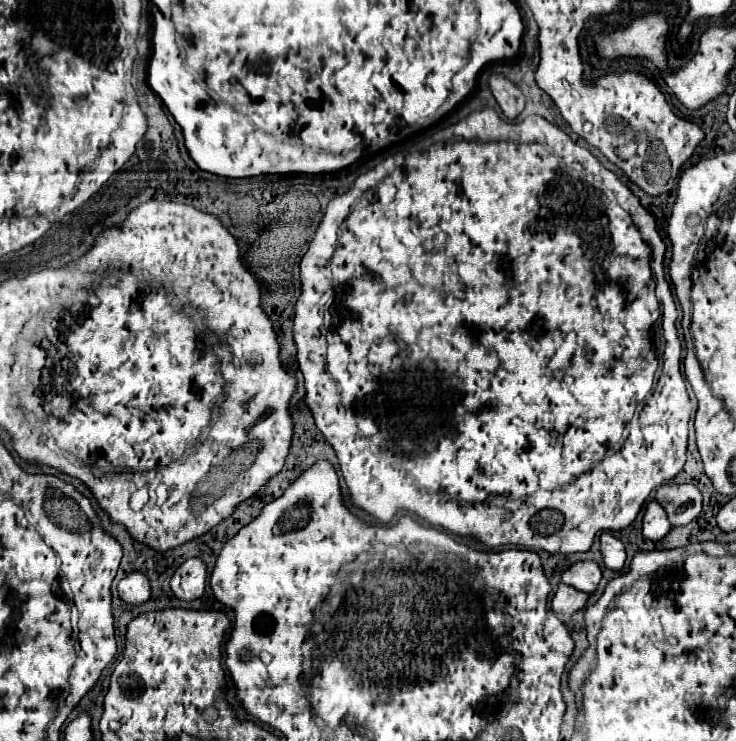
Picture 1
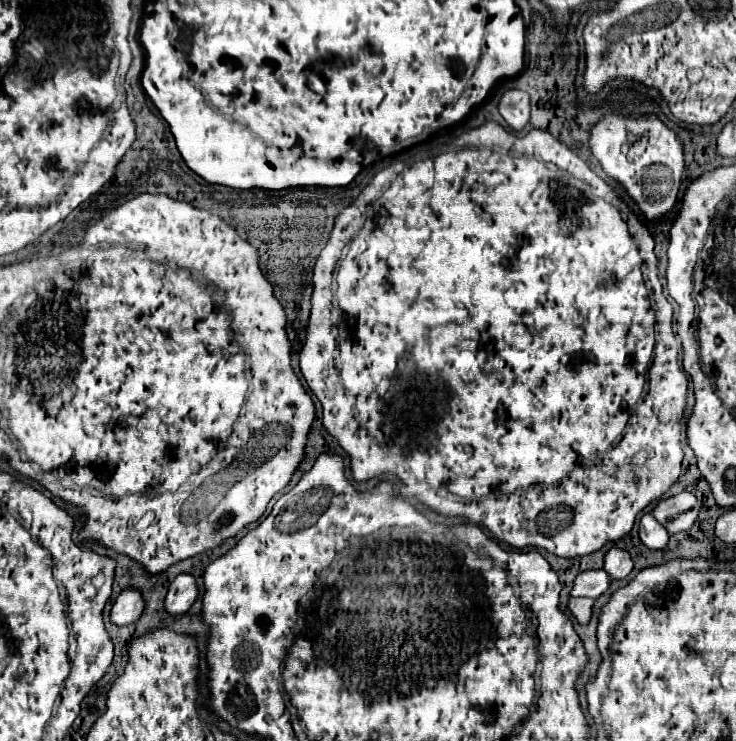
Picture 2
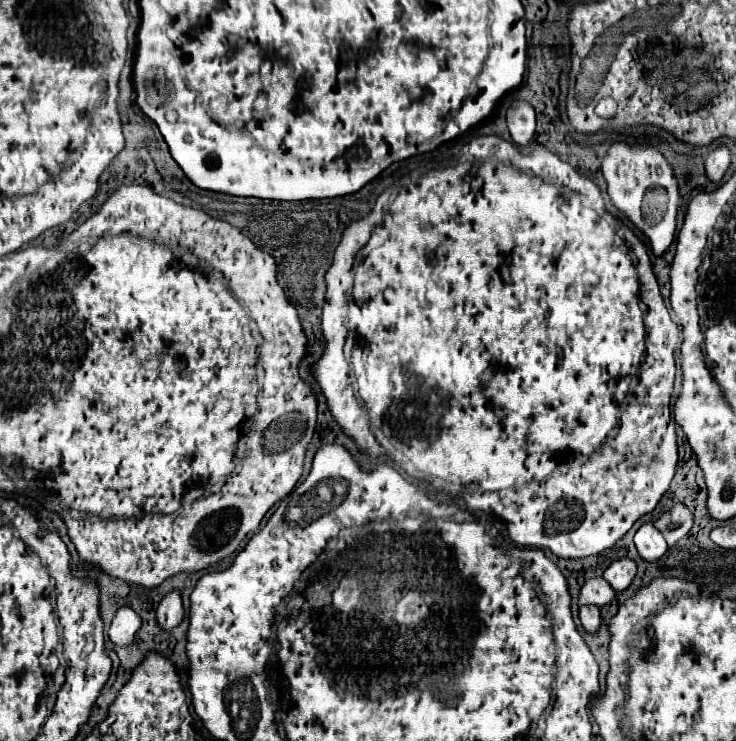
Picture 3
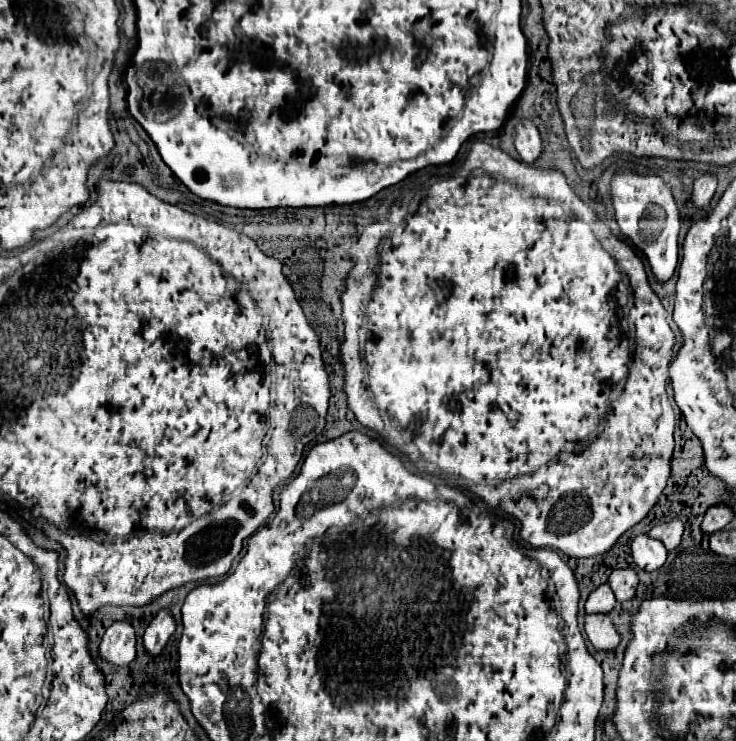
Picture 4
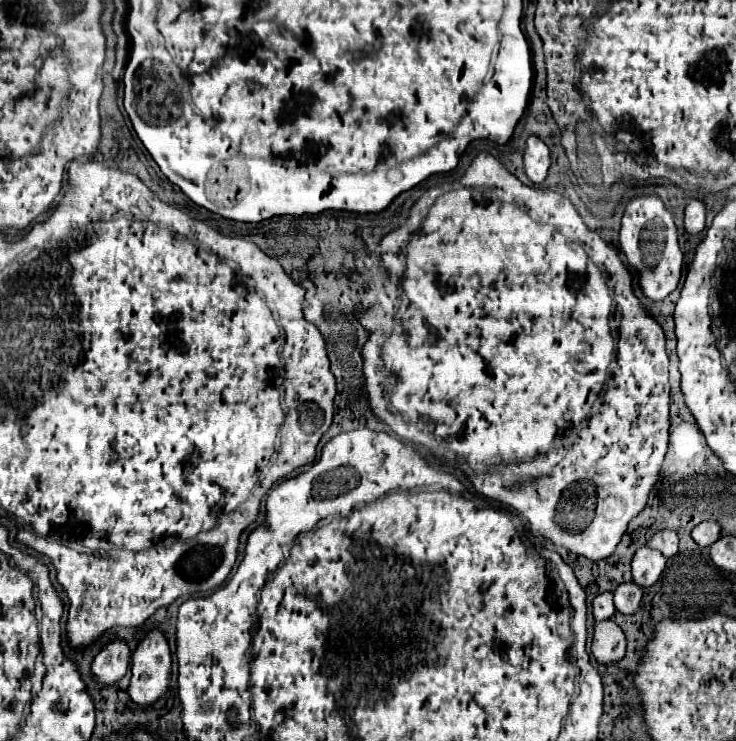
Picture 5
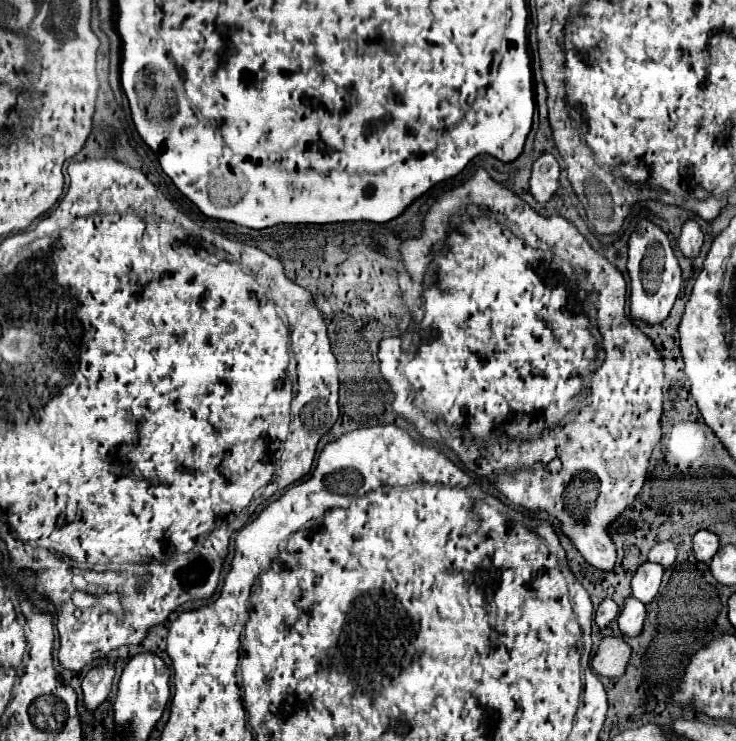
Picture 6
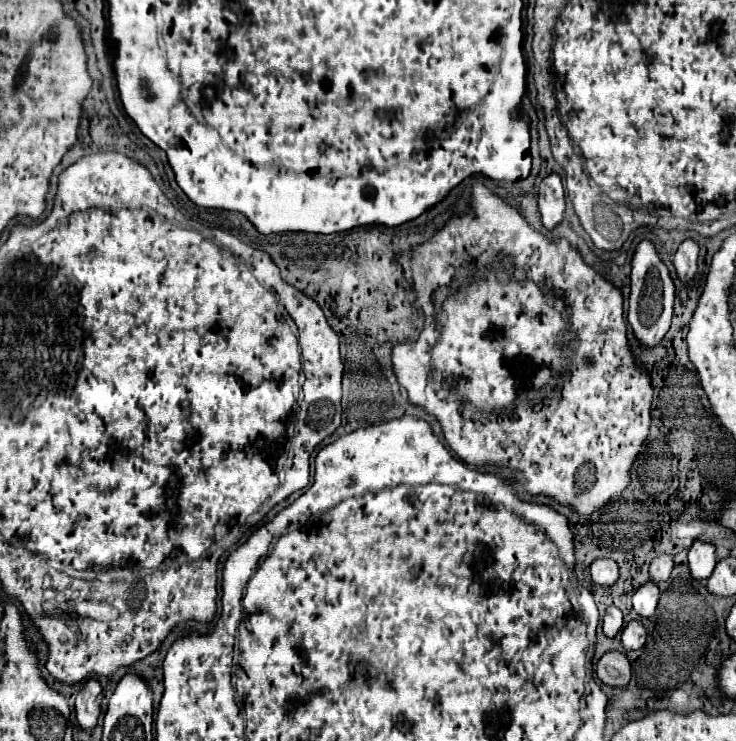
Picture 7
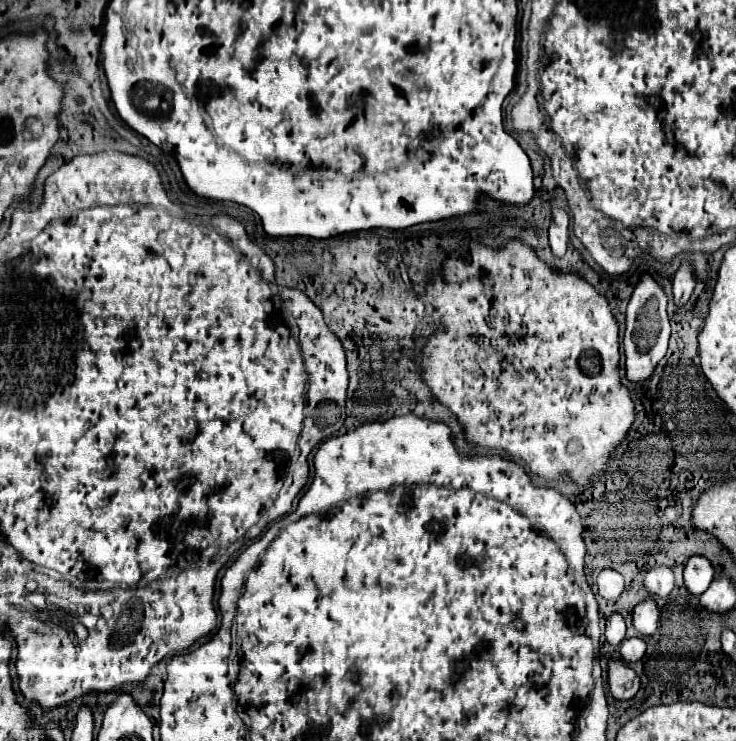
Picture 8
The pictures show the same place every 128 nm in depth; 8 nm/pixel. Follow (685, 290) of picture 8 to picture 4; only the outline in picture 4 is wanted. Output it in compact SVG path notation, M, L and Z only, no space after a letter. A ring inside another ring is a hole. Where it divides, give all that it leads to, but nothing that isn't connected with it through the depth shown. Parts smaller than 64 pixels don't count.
M706 174L702 178L698 178L694 182L694 190L692 190L692 202L694 206L698 208L706 208L714 196L714 190L716 190L716 178Z

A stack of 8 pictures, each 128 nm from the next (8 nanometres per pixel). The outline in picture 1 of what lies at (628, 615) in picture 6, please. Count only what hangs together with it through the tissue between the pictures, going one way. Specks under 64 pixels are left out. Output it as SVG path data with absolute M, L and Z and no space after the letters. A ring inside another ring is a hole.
M604 534L600 538L600 550L602 550L602 556L604 556L606 568L610 568L614 572L622 572L624 562L626 562L624 544L618 538L614 538L612 534Z

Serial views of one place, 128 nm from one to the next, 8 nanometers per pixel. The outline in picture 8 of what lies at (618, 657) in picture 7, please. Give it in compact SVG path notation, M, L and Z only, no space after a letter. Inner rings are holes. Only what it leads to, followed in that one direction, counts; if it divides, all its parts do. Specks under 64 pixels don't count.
M622 660L608 662L608 684L616 700L632 700L640 690L640 678Z

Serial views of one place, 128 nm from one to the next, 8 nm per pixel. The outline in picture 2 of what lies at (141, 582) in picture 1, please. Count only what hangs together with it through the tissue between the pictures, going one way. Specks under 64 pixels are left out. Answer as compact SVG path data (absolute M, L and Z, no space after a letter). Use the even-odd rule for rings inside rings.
M126 588L120 592L112 606L110 622L116 626L130 626L140 618L142 610L144 610L142 594L136 588Z

